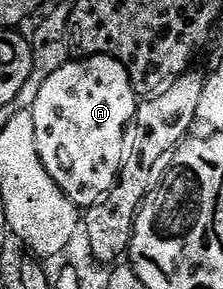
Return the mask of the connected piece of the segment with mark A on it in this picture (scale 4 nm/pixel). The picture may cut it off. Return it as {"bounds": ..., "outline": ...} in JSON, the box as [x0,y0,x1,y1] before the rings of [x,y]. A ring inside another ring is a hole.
{"bounds":[30,55,137,209],"outline":[[[97,55],[87,58],[76,58],[69,61],[65,65],[61,65],[61,69],[57,69],[57,73],[52,73],[45,85],[41,85],[41,90],[37,92],[37,101],[33,101],[30,112],[33,117],[33,130],[37,133],[37,153],[41,157],[41,165],[45,165],[45,169],[49,173],[49,177],[53,177],[53,181],[57,181],[57,185],[61,189],[61,193],[65,193],[65,197],[69,197],[69,201],[73,201],[76,207],[86,209],[96,206],[110,195],[111,190],[115,187],[115,182],[119,180],[119,174],[123,172],[123,161],[125,158],[125,148],[129,143],[129,128],[135,121],[135,108],[137,106],[137,96],[134,87],[130,81],[130,73],[125,65],[113,56]]]}

